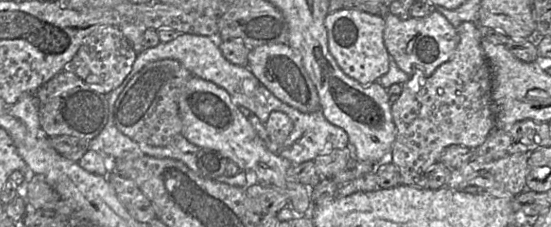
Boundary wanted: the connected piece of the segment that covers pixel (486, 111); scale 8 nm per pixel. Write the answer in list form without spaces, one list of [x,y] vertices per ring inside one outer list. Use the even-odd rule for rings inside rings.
[[[465,21],[456,31],[459,41],[452,57],[430,76],[420,69],[409,73],[401,94],[391,105],[395,140],[389,161],[398,167],[401,185],[427,188],[428,173],[447,146],[457,144],[474,150],[495,128],[491,70],[481,47],[482,28]]]

